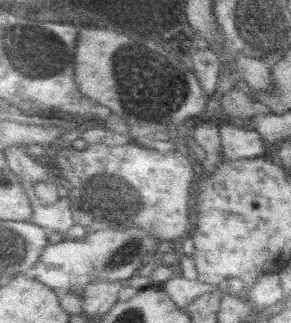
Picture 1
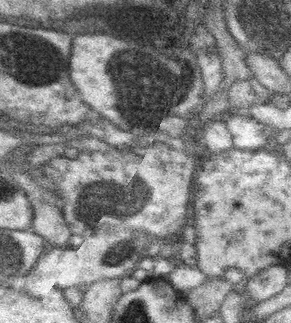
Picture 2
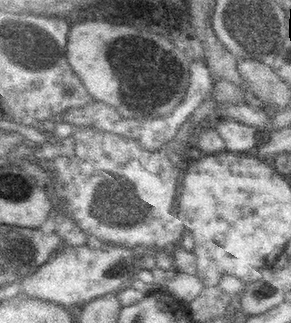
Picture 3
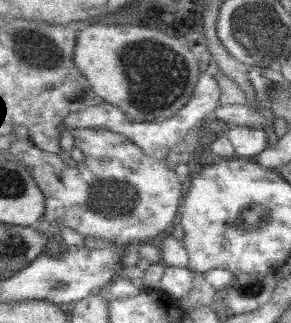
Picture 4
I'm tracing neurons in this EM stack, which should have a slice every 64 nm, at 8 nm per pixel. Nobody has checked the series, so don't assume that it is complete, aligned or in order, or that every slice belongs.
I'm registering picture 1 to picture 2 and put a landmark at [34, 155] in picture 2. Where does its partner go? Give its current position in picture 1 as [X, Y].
[39, 147]

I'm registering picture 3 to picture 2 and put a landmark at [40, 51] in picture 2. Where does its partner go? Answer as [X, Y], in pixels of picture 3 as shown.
[38, 38]

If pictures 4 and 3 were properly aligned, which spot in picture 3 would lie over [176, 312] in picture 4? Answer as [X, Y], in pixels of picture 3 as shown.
[183, 317]

